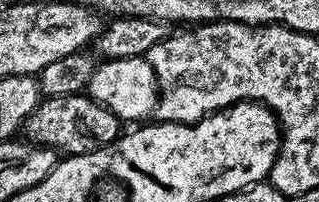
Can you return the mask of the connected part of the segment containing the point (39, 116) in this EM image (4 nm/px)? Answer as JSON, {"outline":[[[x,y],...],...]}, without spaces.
{"outline":[[[87,93],[67,97],[42,98],[37,108],[27,117],[23,135],[28,142],[38,143],[41,147],[53,147],[62,156],[95,153],[110,147],[122,134],[122,120],[111,109],[99,105]]]}

